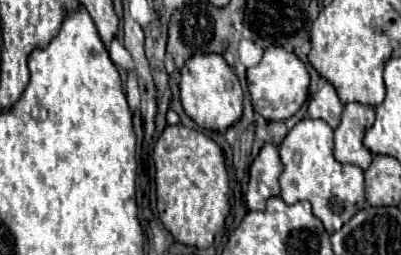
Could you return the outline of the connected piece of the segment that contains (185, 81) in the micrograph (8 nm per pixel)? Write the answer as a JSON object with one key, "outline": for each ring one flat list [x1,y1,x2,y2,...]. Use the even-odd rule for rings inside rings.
{"outline":[[193,55,193,59,187,59,181,69,179,91,185,113,203,129,225,131,241,119,243,91,233,67,227,65,223,55]]}

